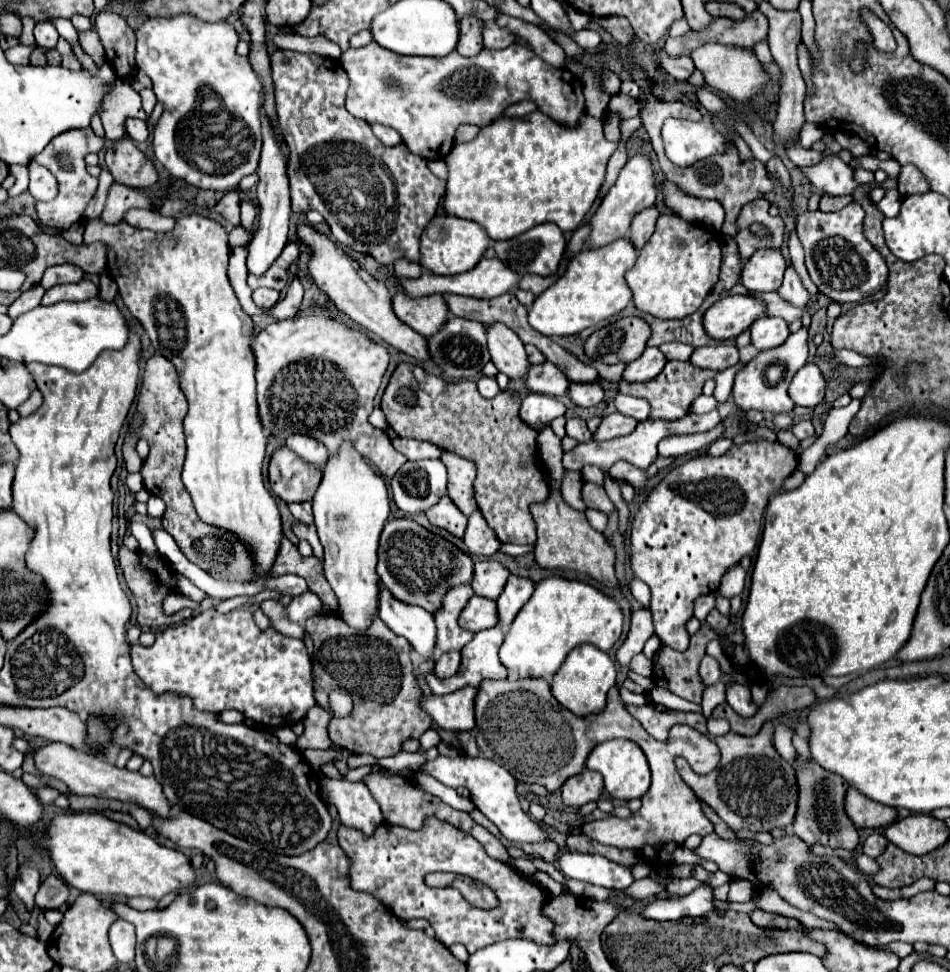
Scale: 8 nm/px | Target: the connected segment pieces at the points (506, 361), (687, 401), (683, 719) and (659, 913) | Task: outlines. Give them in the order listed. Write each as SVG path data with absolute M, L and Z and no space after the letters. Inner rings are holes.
M496 322L486 326L488 350L494 366L508 378L520 378L528 370L528 356L522 340L508 326Z
M666 362L664 370L642 384L628 384L628 382L620 382L620 392L622 394L632 394L632 396L642 396L648 398L652 404L652 418L664 418L664 420L676 420L684 416L682 406L686 406L686 414L690 404L694 402L694 398L698 398L702 394L702 386L708 378L714 378L716 372L708 372L708 370L700 370L700 368L692 368L690 362Z
M644 704L644 706L626 706L628 712L644 726L644 730L661 742L667 740L670 728L674 724L688 724L696 730L706 732L706 718L696 712L680 712L670 710L658 704Z
M698 888L688 896L670 896L670 898L656 898L642 908L642 916L648 920L678 920L684 916L704 916L712 906L712 888Z

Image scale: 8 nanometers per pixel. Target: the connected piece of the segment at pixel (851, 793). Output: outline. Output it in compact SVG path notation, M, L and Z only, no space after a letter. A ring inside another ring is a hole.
M848 788L846 792L844 810L858 828L882 828L892 824L892 820L896 818L894 808L884 808L884 804L876 804L868 800L854 788Z

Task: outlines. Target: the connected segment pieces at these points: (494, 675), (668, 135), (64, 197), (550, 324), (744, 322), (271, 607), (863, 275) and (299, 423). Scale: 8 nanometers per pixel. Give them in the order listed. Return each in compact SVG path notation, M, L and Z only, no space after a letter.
M498 626L474 634L474 638L462 648L462 664L458 672L446 680L438 680L432 672L426 676L428 686L436 696L456 692L464 686L478 688L484 680L506 678L508 670L498 660L498 648L504 634Z
M710 114L700 122L668 118L662 126L662 140L666 156L676 166L692 166L696 160L724 152L726 142L730 142L730 138L714 130Z
M74 128L74 130L62 132L56 138L52 138L50 144L40 154L34 156L34 162L46 166L56 176L58 186L60 186L60 194L56 196L56 200L36 201L35 203L38 218L44 226L54 226L54 228L62 230L62 228L68 228L70 224L74 224L82 218L82 212L88 206L88 202L94 196L96 186L98 186L98 180L86 172L84 156L88 152L100 152L104 148L104 144L106 144L106 138L96 136L92 128Z
M620 238L604 248L582 250L570 260L562 278L548 286L528 308L532 328L544 336L572 336L622 312L632 300L632 292L624 280L624 274L634 266L636 258L638 250L628 238Z
M724 296L706 310L704 330L714 340L730 340L742 334L764 310L764 304L754 296Z
M264 600L260 604L260 610L270 618L272 628L276 632L280 632L282 636L292 636L292 638L304 638L304 628L300 624L294 624L292 620L288 620L288 612L286 612L286 604L278 602L278 600Z
M856 202L844 206L840 212L806 210L796 220L796 234L806 250L806 268L810 278L822 294L838 304L856 304L864 296L886 288L886 262L864 238L862 220L864 208Z
M310 308L296 318L280 320L260 330L252 342L252 352L256 358L258 414L266 434L272 434L280 440L286 440L294 432L304 434L322 442L330 454L336 454L342 442L348 440L386 478L392 478L406 462L406 456L394 450L386 432L368 422L368 416L374 408L374 396L378 394L382 376L388 368L388 350L382 344L372 342L366 334L346 322L332 320L330 310Z

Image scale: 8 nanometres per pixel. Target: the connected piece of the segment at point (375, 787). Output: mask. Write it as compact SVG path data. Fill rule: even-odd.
M368 774L368 776L364 778L364 782L368 784L368 788L370 788L374 800L380 804L386 822L390 822L390 824L398 824L398 826L404 826L404 828L410 828L410 830L418 830L418 828L422 826L422 822L424 822L426 816L436 816L436 818L440 818L440 820L448 820L450 824L454 824L454 826L466 830L468 834L472 834L472 836L474 836L474 838L486 848L488 856L492 856L492 858L496 858L496 860L500 860L500 862L506 862L506 864L512 862L512 856L510 856L508 850L500 844L498 838L494 838L486 828L478 826L478 824L476 824L466 812L454 810L452 806L444 804L444 802L438 800L436 796L432 796L432 794L422 792L420 788L416 788L416 784L414 784L412 778L400 778L400 776L396 776L396 778L388 778L388 776L380 776L380 774Z

